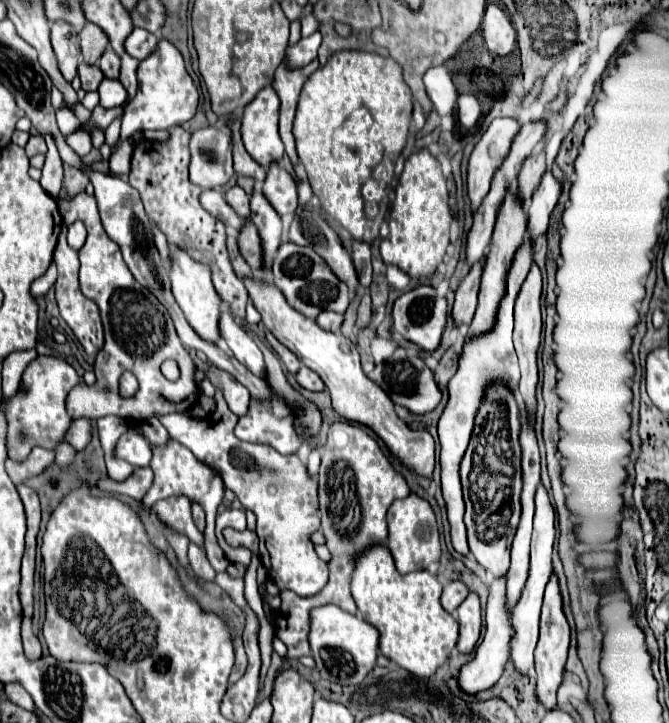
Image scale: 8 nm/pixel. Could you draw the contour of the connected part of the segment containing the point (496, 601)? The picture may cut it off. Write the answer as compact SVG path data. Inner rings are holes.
M502 576L490 584L488 604L486 604L486 634L484 634L482 644L476 648L474 660L462 666L460 670L462 690L466 690L468 694L476 694L480 690L492 688L498 682L498 678L504 672L506 662L510 660L510 638L514 638L514 626L512 626L512 616L506 614L506 576Z

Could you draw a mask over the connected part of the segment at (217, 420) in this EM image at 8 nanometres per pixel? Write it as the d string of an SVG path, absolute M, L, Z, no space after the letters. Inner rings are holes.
M215 392L216 410L206 416L204 420L188 418L184 414L160 414L158 420L168 430L170 438L192 450L192 454L202 460L204 464L212 466L224 480L226 488L230 488L236 498L242 502L246 510L252 510L258 518L258 536L260 536L260 560L266 568L268 577L276 583L280 590L292 590L298 596L314 596L318 594L326 582L328 582L328 564L322 562L314 550L314 544L310 536L320 530L320 518L318 518L318 482L314 476L310 476L306 464L298 458L298 454L282 456L270 446L260 444L248 444L234 436L234 426L238 422L238 416L230 412L226 400L222 398L222 392Z

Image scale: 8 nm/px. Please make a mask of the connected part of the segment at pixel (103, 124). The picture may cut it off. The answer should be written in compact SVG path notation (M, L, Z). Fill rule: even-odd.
M96 106L94 112L92 112L92 124L100 126L100 128L108 128L108 124L110 124L116 116L120 116L120 114L122 114L122 108L112 108L112 110L108 110L108 108Z

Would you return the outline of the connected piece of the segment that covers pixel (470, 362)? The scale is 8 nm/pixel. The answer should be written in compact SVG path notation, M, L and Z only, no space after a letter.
M526 240L522 244L522 248L516 252L516 258L512 262L510 268L510 276L508 276L508 288L506 288L506 296L500 302L498 308L498 318L496 318L496 326L492 332L466 340L464 344L464 354L460 358L460 368L456 372L456 376L450 380L448 384L448 394L450 400L438 420L438 436L440 436L440 466L442 466L442 494L446 500L446 510L448 510L448 522L450 522L450 534L452 534L452 546L456 552L460 554L468 554L468 542L466 542L466 524L462 520L464 516L464 500L462 500L462 486L460 486L460 476L458 476L458 468L460 468L460 460L466 452L472 428L474 428L474 414L480 406L482 400L482 392L490 382L504 382L506 386L510 386L512 392L516 392L518 388L518 378L520 378L520 370L518 370L518 360L516 360L516 352L514 352L514 344L512 344L512 308L514 308L514 300L518 296L518 290L522 286L522 282L526 280L526 274L530 270L532 264L532 246Z

